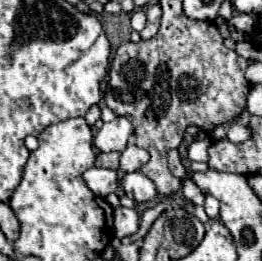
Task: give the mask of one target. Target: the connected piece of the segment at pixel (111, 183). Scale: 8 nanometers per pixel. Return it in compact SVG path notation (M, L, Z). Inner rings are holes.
M89 168L83 176L85 184L89 186L89 190L97 196L107 196L111 192L117 190L119 186L119 176L115 170L107 170L107 168Z

